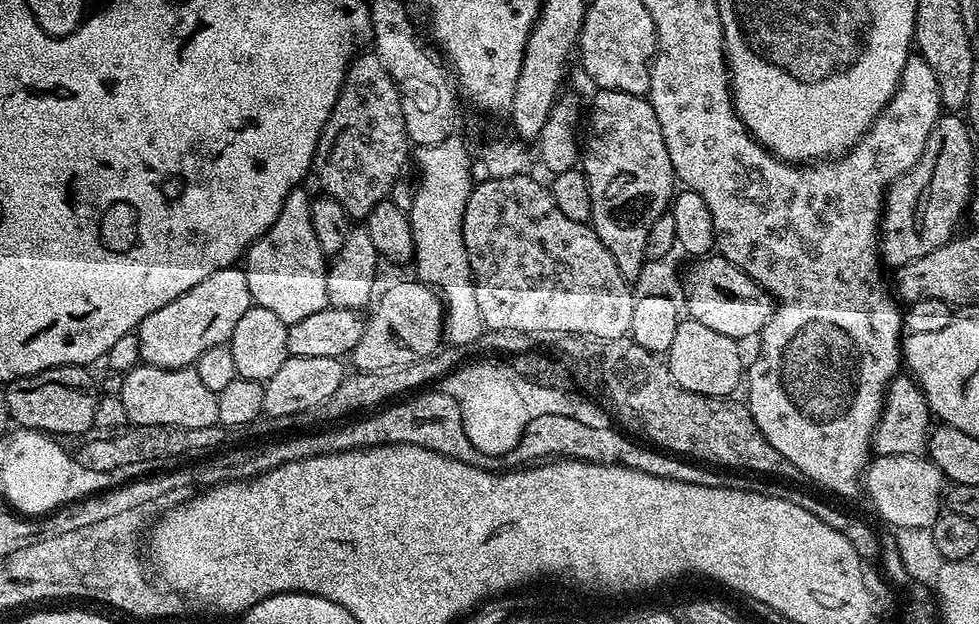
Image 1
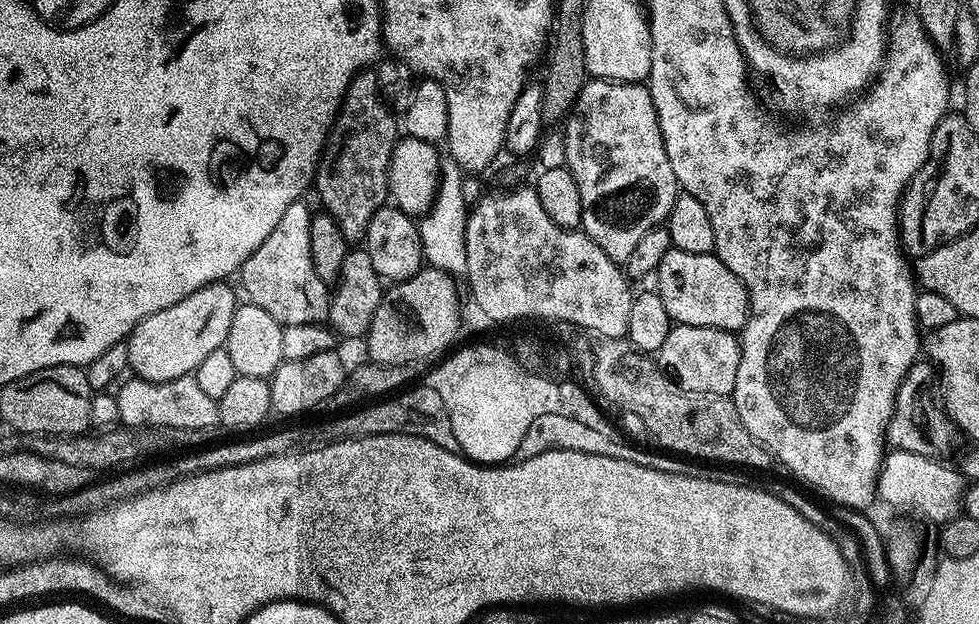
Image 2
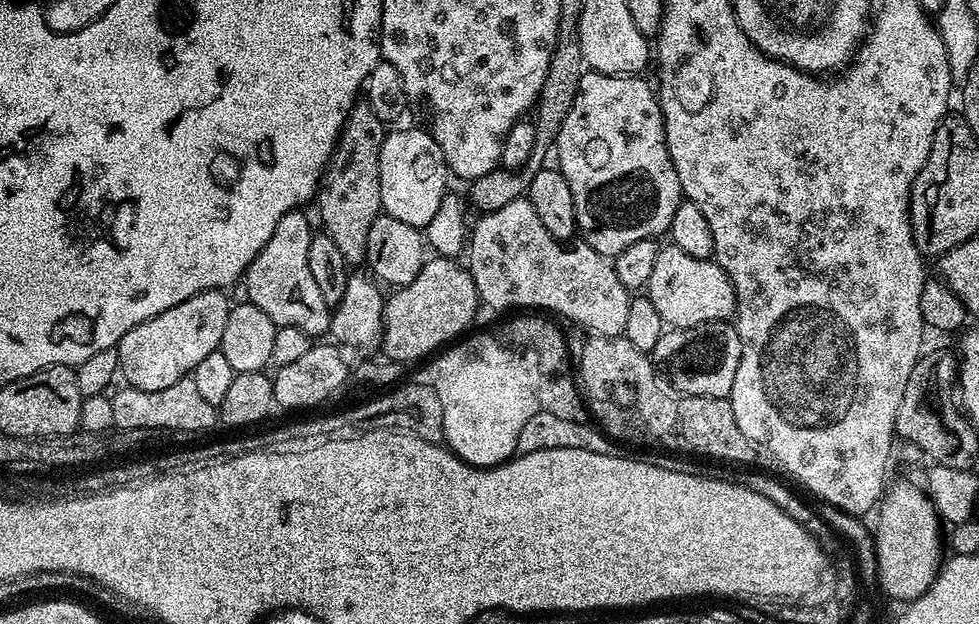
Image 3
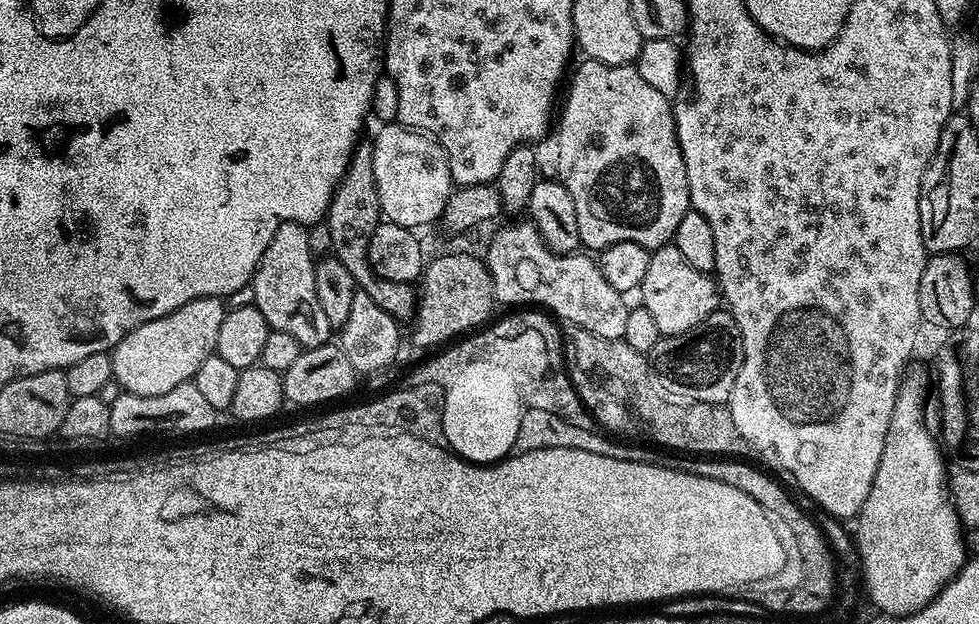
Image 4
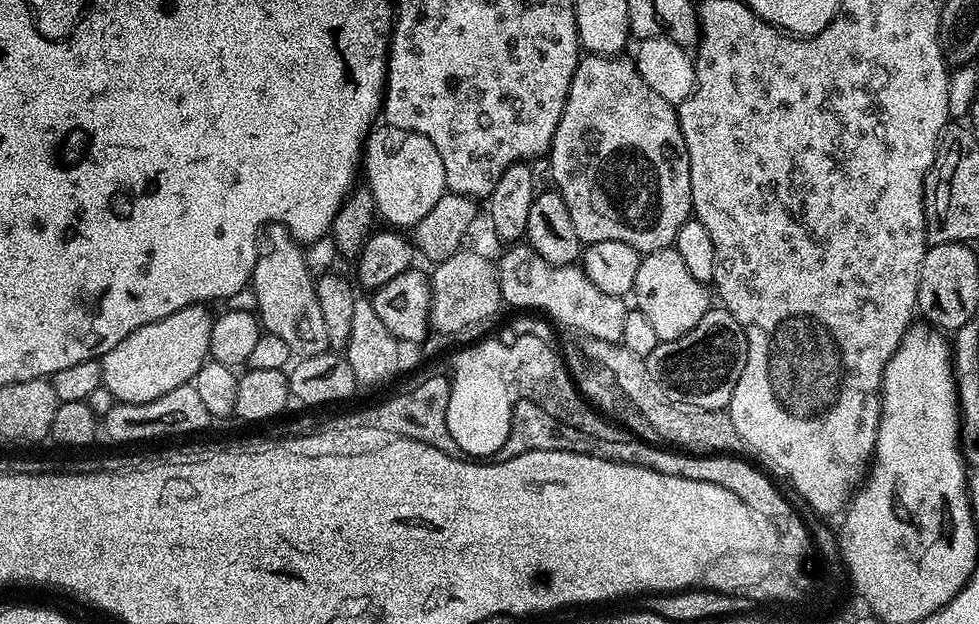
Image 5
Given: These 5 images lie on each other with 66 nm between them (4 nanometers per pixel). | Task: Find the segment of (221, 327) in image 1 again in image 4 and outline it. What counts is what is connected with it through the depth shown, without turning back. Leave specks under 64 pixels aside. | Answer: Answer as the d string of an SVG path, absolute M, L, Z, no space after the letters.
M203 296L186 302L178 310L162 318L154 318L126 334L116 343L110 355L112 358L113 381L123 391L139 396L166 394L174 386L189 383L195 377L198 366L216 351L218 329L226 311L223 299Z

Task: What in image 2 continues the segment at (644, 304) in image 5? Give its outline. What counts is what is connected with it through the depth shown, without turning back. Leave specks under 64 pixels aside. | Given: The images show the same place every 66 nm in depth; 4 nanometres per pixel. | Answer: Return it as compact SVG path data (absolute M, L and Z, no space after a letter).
M672 247L662 258L654 273L654 291L662 298L666 314L676 324L706 326L727 332L739 333L750 315L748 291L743 282L711 252L690 254L687 250Z

